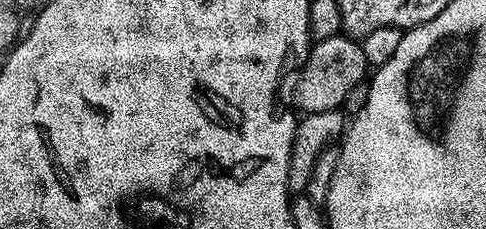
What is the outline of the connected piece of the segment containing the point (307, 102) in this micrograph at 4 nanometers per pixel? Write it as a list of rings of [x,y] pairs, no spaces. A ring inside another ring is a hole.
[[[347,36],[327,38],[316,42],[309,49],[308,59],[305,62],[299,63],[285,73],[282,79],[282,90],[283,93],[288,93],[287,105],[295,108],[301,115],[340,110],[346,96],[350,96],[350,88],[365,81],[369,70],[363,45],[359,41]]]

